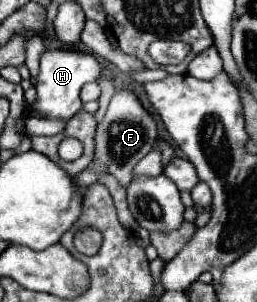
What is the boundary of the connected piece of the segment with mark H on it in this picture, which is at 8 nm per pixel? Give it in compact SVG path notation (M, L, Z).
M47 50L47 52L43 52L41 72L35 82L37 98L29 106L29 110L33 114L39 114L41 118L49 118L49 120L63 120L63 122L71 120L83 108L83 102L79 100L81 88L87 82L97 80L99 72L101 72L99 62L87 52L77 52L77 50Z

